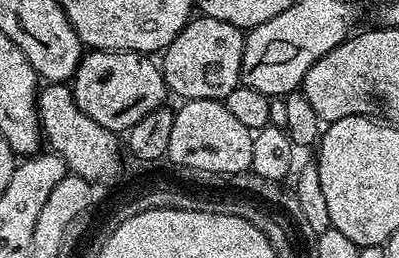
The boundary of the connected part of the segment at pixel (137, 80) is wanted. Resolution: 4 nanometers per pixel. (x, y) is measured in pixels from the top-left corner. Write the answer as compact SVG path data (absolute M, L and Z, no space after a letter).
M90 50L88 53L82 54L81 63L71 80L73 100L77 102L79 109L83 109L83 113L87 117L91 117L91 121L103 125L114 133L128 132L130 127L133 127L139 121L143 121L143 117L147 117L147 113L151 113L166 102L165 79L160 73L158 64L154 60L152 63L149 59L152 58L140 51Z

